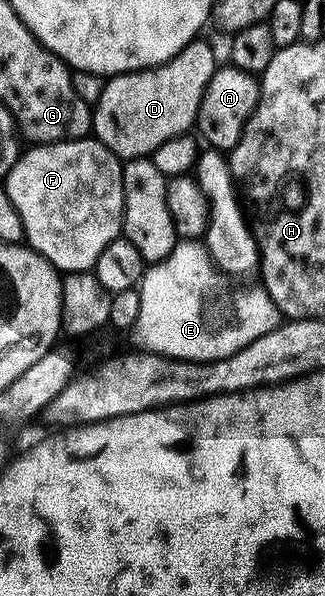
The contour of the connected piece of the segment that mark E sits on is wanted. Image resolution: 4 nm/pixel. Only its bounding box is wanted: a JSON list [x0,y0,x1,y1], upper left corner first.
[131,239,283,361]

